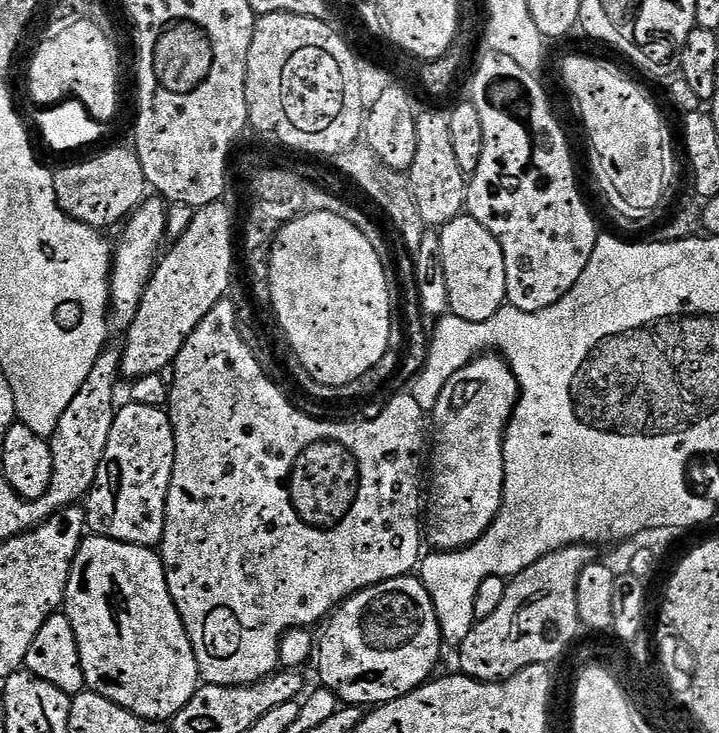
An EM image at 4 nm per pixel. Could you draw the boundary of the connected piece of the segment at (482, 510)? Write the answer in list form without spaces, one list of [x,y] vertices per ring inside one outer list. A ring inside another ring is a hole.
[[[481,354],[476,357],[475,360],[472,361],[471,364],[467,364],[465,368],[462,370],[458,370],[453,374],[452,378],[446,382],[446,386],[442,390],[442,394],[438,398],[438,402],[436,403],[436,409],[430,413],[430,420],[436,423],[436,457],[431,457],[430,460],[430,468],[432,464],[432,509],[427,509],[426,512],[426,536],[432,539],[431,547],[436,550],[455,550],[457,548],[467,548],[469,544],[474,543],[483,532],[489,528],[490,525],[494,522],[494,518],[498,513],[500,513],[500,504],[504,501],[504,431],[508,428],[508,419],[512,416],[512,411],[514,410],[514,406],[516,405],[516,400],[520,396],[520,387],[518,386],[518,382],[516,381],[516,375],[512,372],[512,367],[504,361],[503,356],[499,354]]]

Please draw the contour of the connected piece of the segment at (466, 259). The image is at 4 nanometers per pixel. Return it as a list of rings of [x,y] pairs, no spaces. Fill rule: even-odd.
[[[467,214],[443,225],[439,234],[451,315],[466,318],[466,322],[475,324],[494,318],[494,314],[505,307],[508,298],[506,258],[502,258],[502,246],[498,246],[498,238],[494,238],[494,234],[490,234],[482,222]]]

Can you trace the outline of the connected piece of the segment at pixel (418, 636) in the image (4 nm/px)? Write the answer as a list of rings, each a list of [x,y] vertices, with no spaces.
[[[416,574],[399,576],[349,596],[323,628],[324,637],[318,640],[319,683],[348,706],[394,702],[433,679],[432,671],[440,660],[440,623],[434,602]]]

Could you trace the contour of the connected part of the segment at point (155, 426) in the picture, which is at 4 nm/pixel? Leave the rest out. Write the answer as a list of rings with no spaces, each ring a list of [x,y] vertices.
[[[125,403],[117,411],[110,438],[102,462],[98,466],[96,481],[86,497],[88,527],[95,535],[109,536],[124,544],[138,544],[141,548],[155,549],[164,537],[164,519],[166,518],[166,498],[170,490],[170,478],[174,474],[174,430],[172,417],[164,408]]]

